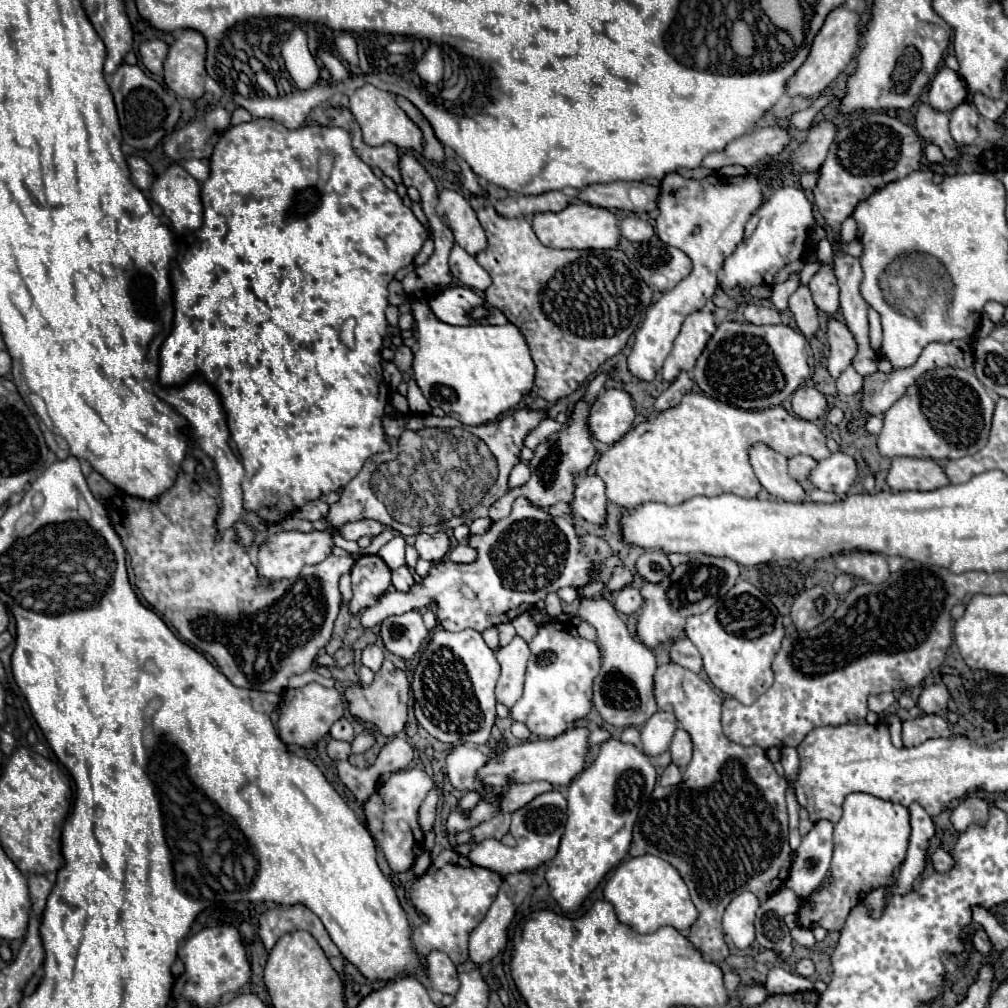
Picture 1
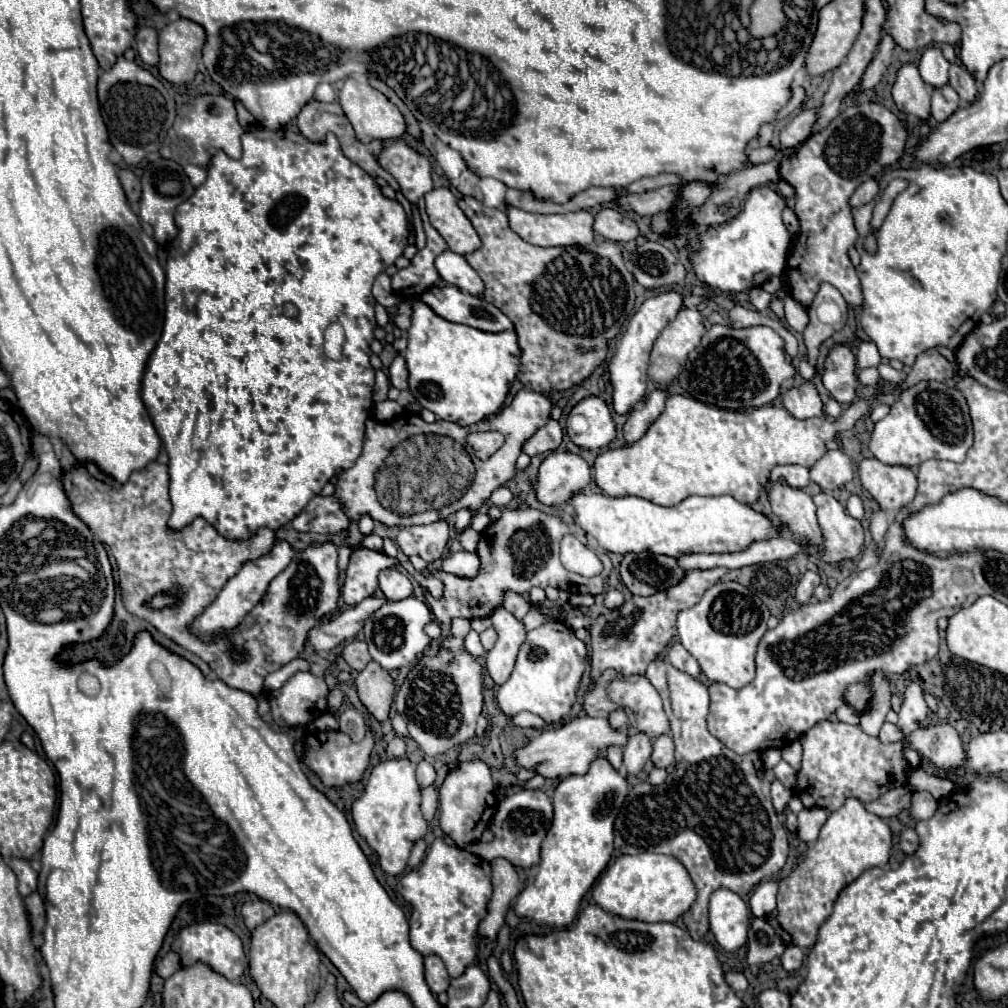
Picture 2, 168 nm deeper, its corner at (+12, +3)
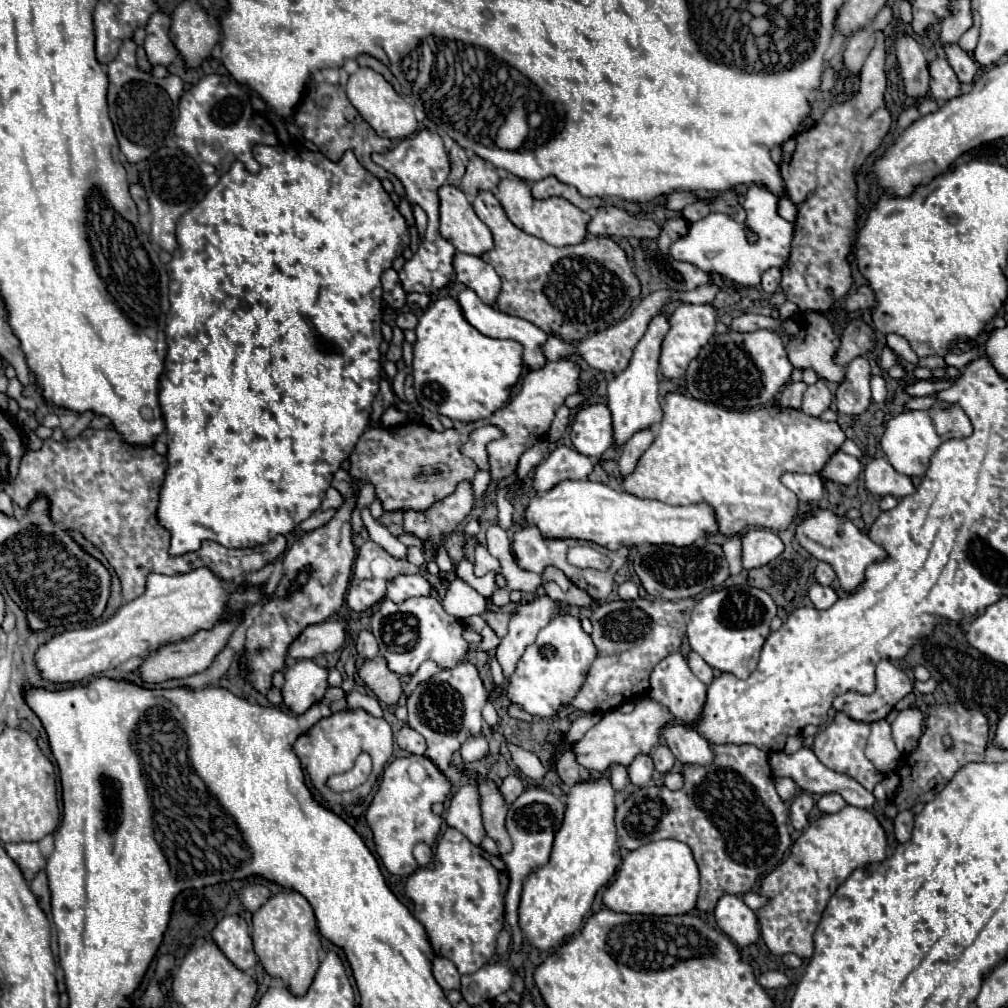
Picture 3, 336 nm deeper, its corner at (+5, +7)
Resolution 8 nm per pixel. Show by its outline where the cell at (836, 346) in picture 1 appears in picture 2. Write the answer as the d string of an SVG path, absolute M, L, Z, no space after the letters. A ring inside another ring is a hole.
M835 345L825 361L825 371L821 375L825 389L839 405L851 405L857 397L857 375L855 375L855 355L845 345Z

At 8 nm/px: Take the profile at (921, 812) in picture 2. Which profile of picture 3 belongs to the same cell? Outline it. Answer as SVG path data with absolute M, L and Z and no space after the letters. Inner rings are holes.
M910 809L900 811L894 819L894 835L900 843L906 843L910 839L910 831L914 829L914 813Z

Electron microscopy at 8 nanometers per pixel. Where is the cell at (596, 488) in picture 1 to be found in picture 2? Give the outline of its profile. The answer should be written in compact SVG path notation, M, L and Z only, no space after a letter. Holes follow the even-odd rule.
M553 451L539 465L535 495L545 505L561 505L567 501L571 491L583 491L589 481L591 469L583 457Z

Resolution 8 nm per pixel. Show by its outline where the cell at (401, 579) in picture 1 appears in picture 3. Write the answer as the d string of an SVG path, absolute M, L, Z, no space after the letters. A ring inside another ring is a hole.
M398 575L388 583L388 593L386 597L392 599L394 603L402 603L410 597L420 597L420 595L430 595L432 585L420 575Z

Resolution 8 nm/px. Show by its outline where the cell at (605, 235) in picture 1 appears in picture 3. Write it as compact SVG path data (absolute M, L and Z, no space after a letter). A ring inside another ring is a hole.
M506 177L498 185L498 199L508 215L508 219L522 231L554 245L554 247L564 247L564 245L578 245L582 239L586 239L588 223L590 223L590 213L574 207L570 201L560 199L560 197L550 197L546 201L538 201L532 197L528 183L520 181L518 177Z

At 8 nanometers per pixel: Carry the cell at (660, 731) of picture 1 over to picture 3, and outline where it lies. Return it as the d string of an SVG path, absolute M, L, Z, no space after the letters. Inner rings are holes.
M636 755L636 759L630 763L628 767L628 775L630 775L630 781L636 785L636 787L644 787L650 777L652 777L652 771L654 771L654 761L650 755Z

